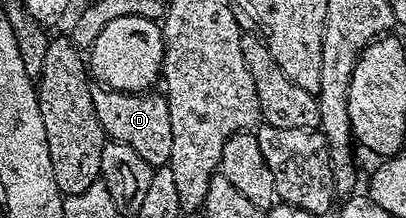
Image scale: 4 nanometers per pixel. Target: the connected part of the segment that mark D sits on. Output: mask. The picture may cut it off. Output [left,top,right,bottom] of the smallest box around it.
[92,86,173,169]

